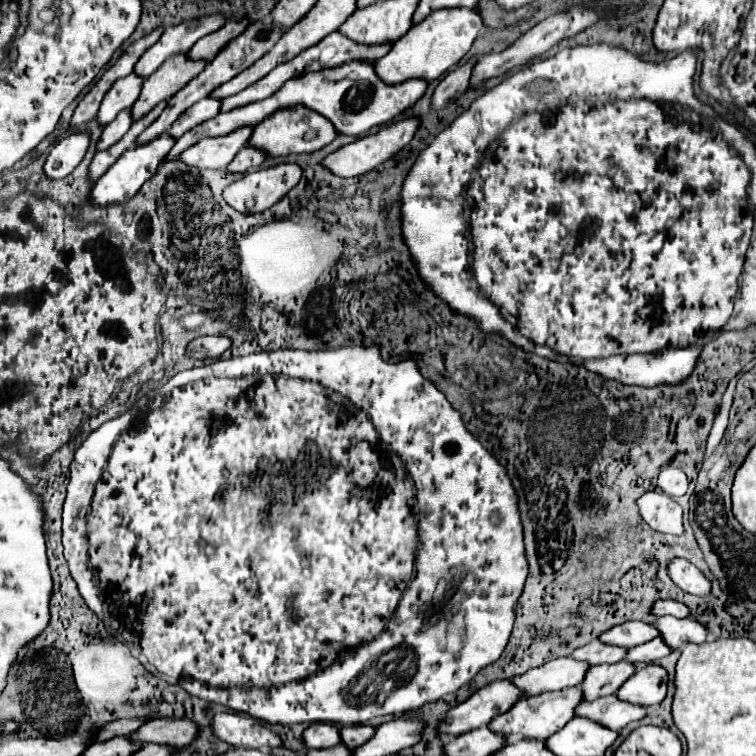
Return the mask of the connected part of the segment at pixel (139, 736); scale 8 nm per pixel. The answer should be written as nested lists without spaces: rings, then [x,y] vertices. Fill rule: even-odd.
[[[152,719],[146,721],[140,729],[136,729],[134,733],[130,733],[130,741],[138,743],[138,745],[148,745],[148,743],[156,743],[156,745],[168,745],[168,747],[176,747],[182,749],[188,743],[192,743],[192,739],[196,739],[198,731],[196,725],[188,719]]]

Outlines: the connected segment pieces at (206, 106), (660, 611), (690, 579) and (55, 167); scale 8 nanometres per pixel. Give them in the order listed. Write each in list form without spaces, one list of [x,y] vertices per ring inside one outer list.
[[[206,97],[206,99],[200,99],[198,103],[194,103],[190,109],[186,109],[178,121],[170,127],[168,135],[172,135],[172,139],[180,139],[186,131],[194,129],[196,125],[212,119],[214,115],[220,113],[220,101],[218,99],[212,99],[212,97]]]
[[[656,601],[652,605],[652,615],[660,617],[660,615],[674,615],[674,617],[688,617],[690,611],[684,603],[678,601]]]
[[[680,557],[670,559],[668,575],[682,591],[688,591],[692,595],[708,595],[710,593],[710,581],[702,575],[702,571],[698,567],[694,567],[686,559],[680,559]]]
[[[72,133],[68,137],[60,139],[52,147],[52,151],[42,167],[44,175],[48,179],[62,179],[62,177],[70,175],[74,171],[74,167],[82,161],[82,157],[88,149],[88,141],[90,139],[86,133]]]

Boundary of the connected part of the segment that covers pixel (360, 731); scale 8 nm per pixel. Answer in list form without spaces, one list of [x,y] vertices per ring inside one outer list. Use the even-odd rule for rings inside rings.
[[[370,725],[340,727],[338,733],[342,735],[342,743],[344,743],[348,749],[354,749],[354,747],[360,747],[362,743],[366,743],[366,741],[374,735],[374,727],[370,727]]]

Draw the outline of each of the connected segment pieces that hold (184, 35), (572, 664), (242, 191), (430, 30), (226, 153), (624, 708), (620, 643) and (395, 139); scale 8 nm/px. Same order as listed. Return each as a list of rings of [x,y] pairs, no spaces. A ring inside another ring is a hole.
[[[218,13],[218,15],[210,15],[210,17],[200,17],[200,19],[192,19],[186,23],[180,23],[176,27],[168,27],[164,29],[164,33],[160,35],[160,39],[144,51],[144,55],[138,59],[138,63],[134,65],[134,73],[142,79],[146,79],[148,75],[152,75],[168,57],[178,55],[178,53],[186,53],[200,37],[214,33],[216,29],[220,29],[226,23],[226,19]]]
[[[554,659],[542,667],[534,667],[522,675],[510,677],[510,681],[524,691],[526,697],[536,697],[546,691],[560,691],[564,687],[576,687],[582,683],[590,665],[576,659]]]
[[[280,163],[274,167],[244,173],[238,181],[224,189],[222,197],[240,213],[264,213],[292,187],[296,187],[300,177],[302,169],[298,165]]]
[[[438,9],[430,13],[422,23],[410,27],[410,31],[396,43],[392,43],[390,51],[374,63],[374,71],[384,83],[404,83],[408,79],[434,81],[460,63],[482,29],[482,17],[478,15],[478,11]]]
[[[246,127],[232,131],[224,137],[202,139],[188,147],[182,155],[178,155],[178,161],[196,169],[224,169],[234,159],[234,155],[246,145],[250,133],[252,127]]]
[[[610,695],[610,697],[590,701],[590,703],[586,703],[586,701],[578,703],[576,717],[586,717],[594,723],[600,723],[602,727],[608,727],[612,731],[620,731],[630,721],[642,719],[646,713],[648,713],[646,707],[624,703],[624,701],[616,699],[616,695]]]
[[[630,621],[630,623],[622,623],[618,627],[610,627],[610,631],[604,631],[598,639],[602,643],[606,643],[606,645],[630,649],[630,647],[646,643],[646,641],[650,641],[654,637],[658,637],[658,631],[650,623]]]
[[[414,117],[402,119],[402,121],[398,121],[398,123],[390,125],[390,127],[382,127],[378,133],[370,133],[370,135],[366,135],[366,137],[360,137],[360,139],[348,143],[348,145],[340,147],[338,151],[330,153],[330,155],[322,161],[322,165],[324,165],[330,173],[334,173],[334,175],[338,175],[338,177],[356,177],[356,175],[368,173],[368,171],[372,171],[376,165],[384,163],[384,161],[390,159],[394,153],[398,153],[406,143],[410,143],[410,139],[412,139],[414,133],[416,133],[416,127],[418,127],[418,119],[414,119]]]

